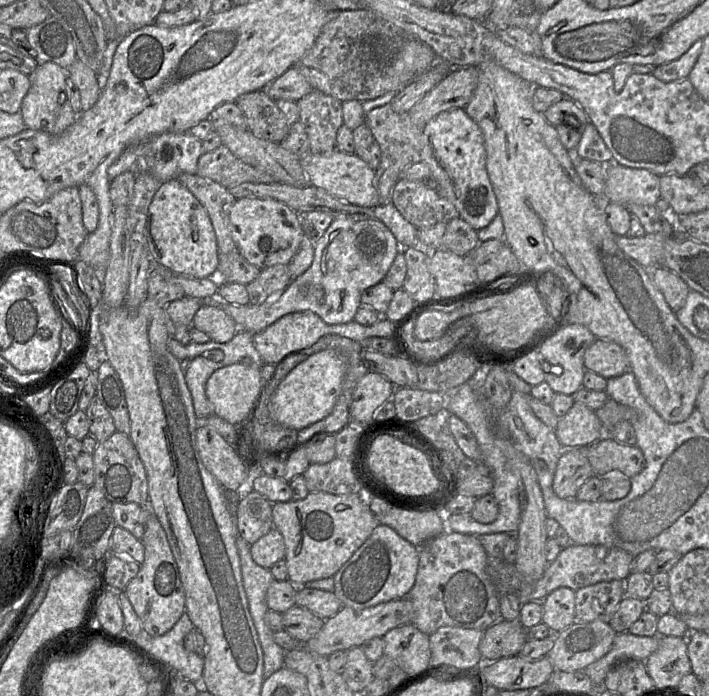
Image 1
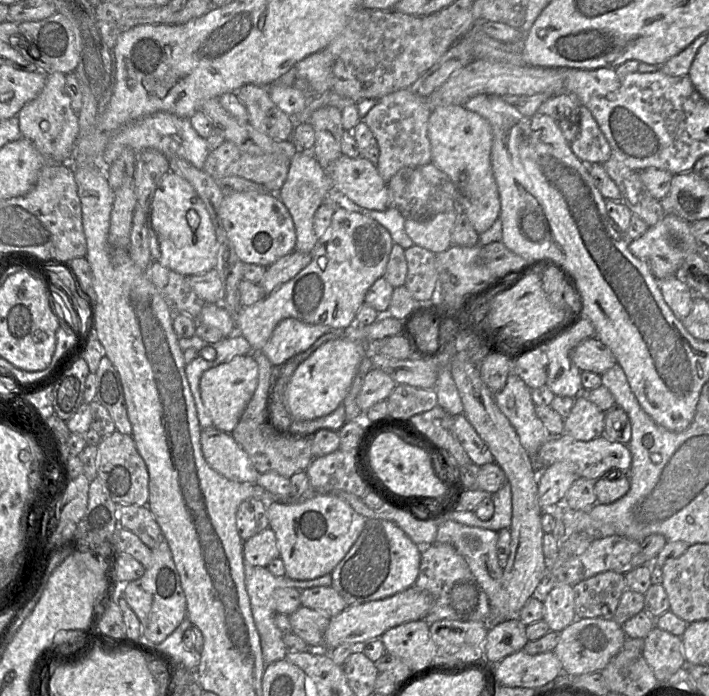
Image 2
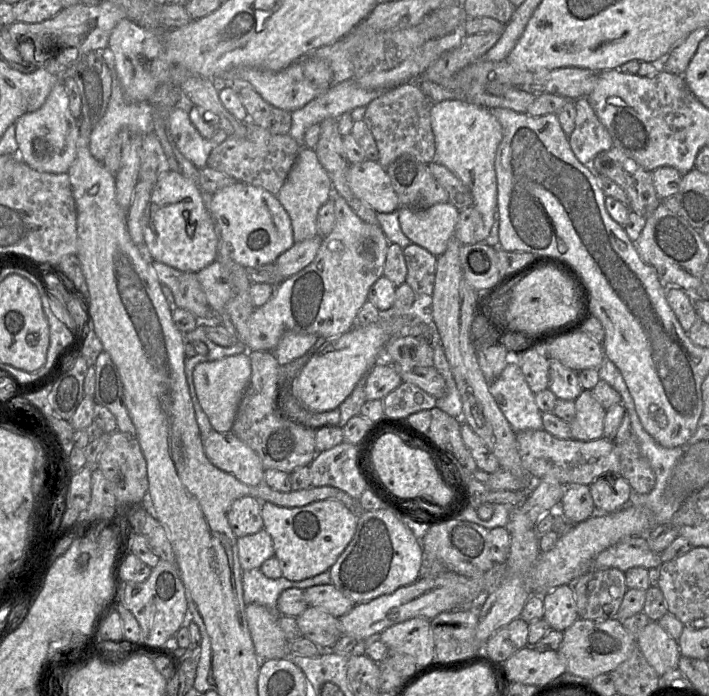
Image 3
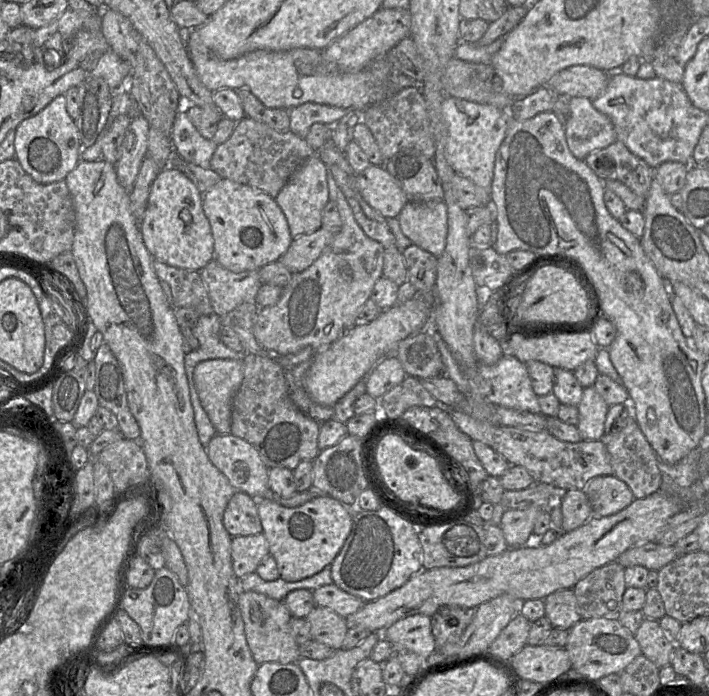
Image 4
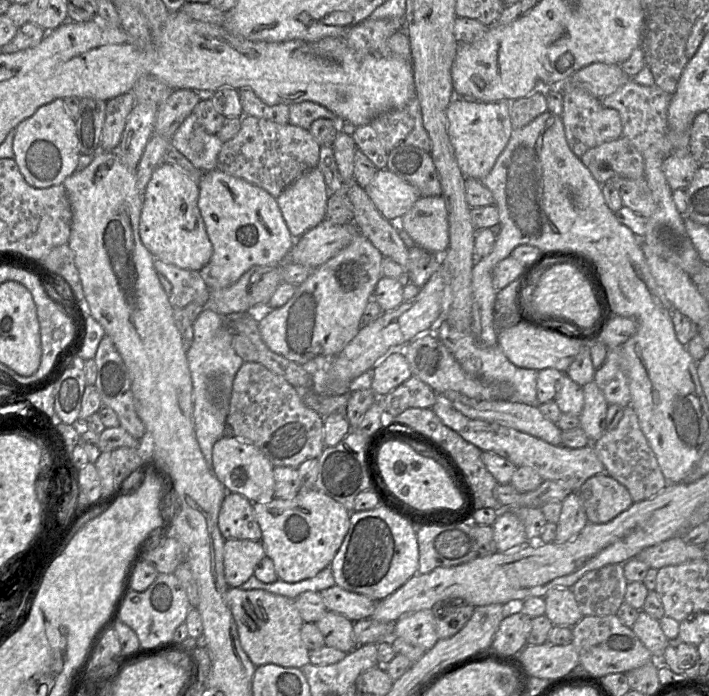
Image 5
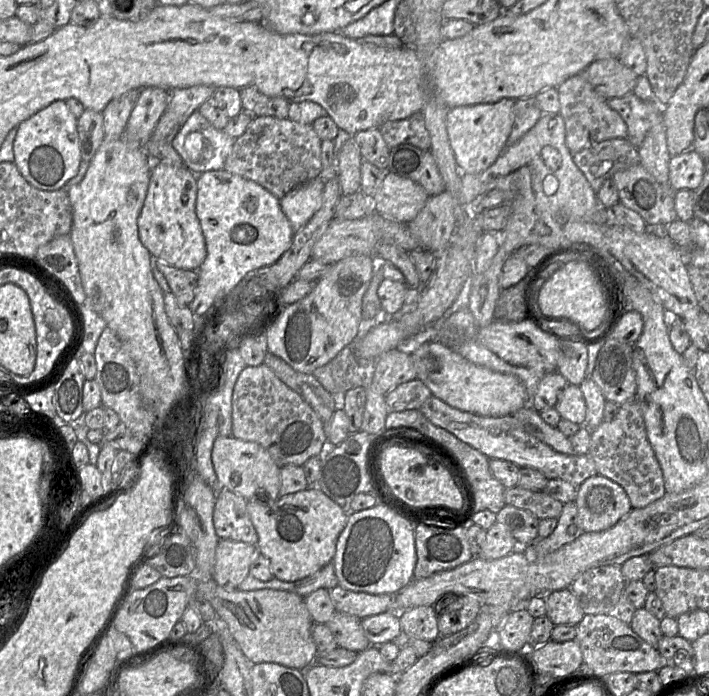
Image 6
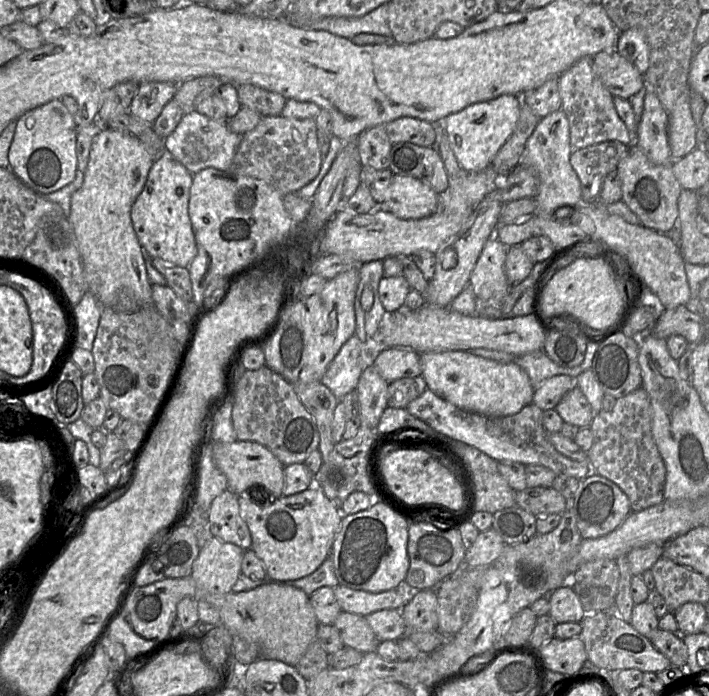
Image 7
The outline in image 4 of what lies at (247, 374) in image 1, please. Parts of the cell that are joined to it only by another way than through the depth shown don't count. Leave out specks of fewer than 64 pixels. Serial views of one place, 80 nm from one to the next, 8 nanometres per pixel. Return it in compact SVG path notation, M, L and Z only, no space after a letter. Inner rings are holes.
M211 359L195 367L198 396L217 434L231 434L232 403L242 380L243 360Z

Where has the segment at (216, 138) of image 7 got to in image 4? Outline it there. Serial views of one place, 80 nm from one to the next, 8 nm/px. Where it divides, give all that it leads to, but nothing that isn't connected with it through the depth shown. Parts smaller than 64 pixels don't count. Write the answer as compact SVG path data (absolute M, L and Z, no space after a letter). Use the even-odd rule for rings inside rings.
M177 111L172 128L172 141L174 150L186 161L203 169L211 168L211 158L218 145L198 132L189 119L188 111Z

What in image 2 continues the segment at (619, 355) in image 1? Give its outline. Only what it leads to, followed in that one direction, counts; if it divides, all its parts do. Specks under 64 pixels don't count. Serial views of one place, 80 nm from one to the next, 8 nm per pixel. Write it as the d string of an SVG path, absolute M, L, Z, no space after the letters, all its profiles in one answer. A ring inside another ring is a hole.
M596 337L580 342L571 351L570 358L580 371L599 375L617 363L611 350Z

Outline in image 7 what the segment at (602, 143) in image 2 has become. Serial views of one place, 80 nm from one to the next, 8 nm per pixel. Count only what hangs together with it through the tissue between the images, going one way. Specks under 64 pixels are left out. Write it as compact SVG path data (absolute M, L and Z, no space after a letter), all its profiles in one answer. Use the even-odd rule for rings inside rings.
M584 57L574 63L568 70L559 76L559 94L561 110L567 117L570 130L570 143L573 148L581 149L606 141L619 141L627 146L634 143L634 135L626 128L614 107L614 97L604 87L593 68L593 57Z

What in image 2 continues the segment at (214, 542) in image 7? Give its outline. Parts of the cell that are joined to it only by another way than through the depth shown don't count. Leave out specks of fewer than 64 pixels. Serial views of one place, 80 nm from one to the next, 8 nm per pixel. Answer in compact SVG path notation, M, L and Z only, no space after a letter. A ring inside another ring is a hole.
M267 528L243 542L243 557L252 566L267 567L269 563L280 557L274 531Z

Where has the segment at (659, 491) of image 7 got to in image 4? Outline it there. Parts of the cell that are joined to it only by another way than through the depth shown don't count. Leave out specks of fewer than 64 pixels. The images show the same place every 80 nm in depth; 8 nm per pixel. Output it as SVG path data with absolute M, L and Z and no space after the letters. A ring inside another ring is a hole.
M628 416L624 428L614 436L602 436L609 454L613 475L627 484L635 499L646 498L660 490L661 472L658 467L658 457L650 446L637 421L633 416Z

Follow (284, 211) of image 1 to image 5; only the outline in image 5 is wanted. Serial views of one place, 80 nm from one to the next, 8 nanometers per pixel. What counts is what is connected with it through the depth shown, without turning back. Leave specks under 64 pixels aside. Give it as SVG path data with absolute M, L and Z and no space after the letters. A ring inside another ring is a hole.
M214 169L204 172L199 185L198 207L213 247L209 263L201 269L211 289L235 283L253 266L279 263L294 245L277 199L244 179Z

